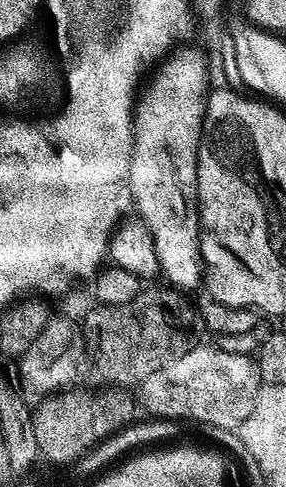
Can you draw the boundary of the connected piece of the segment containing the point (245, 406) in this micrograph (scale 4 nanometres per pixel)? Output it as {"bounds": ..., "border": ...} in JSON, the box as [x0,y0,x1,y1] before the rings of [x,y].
{"bounds":[140,343,263,430],"border":[[[213,343],[195,344],[180,359],[172,359],[160,371],[148,375],[140,386],[147,414],[155,418],[199,421],[218,429],[237,430],[252,415],[254,400],[263,384],[261,372],[253,356],[229,353]]]}

